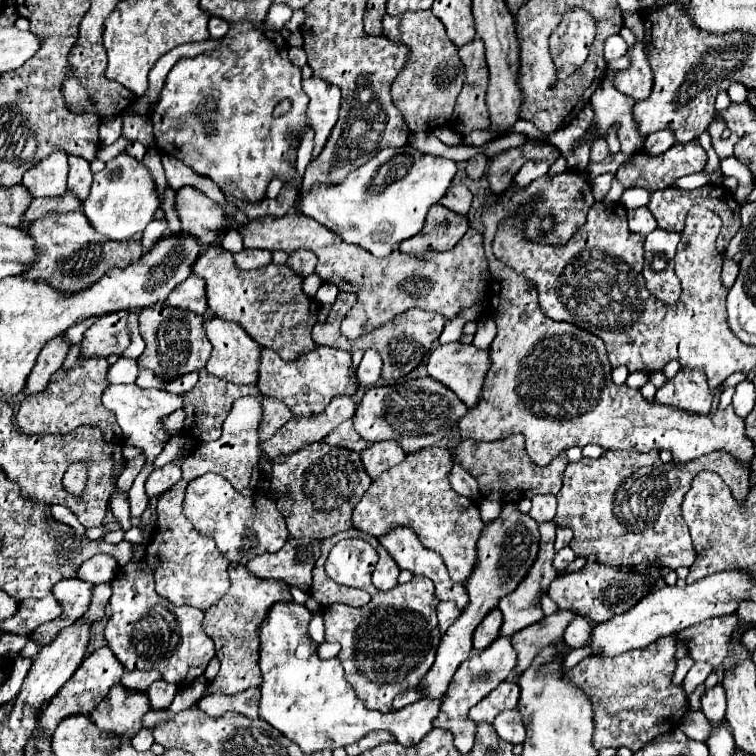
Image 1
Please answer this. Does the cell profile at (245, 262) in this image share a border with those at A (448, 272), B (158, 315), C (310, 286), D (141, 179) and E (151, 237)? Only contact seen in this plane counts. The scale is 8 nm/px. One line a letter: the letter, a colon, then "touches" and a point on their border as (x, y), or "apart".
A: touches (259, 248)
B: apart
C: apart
D: apart
E: apart

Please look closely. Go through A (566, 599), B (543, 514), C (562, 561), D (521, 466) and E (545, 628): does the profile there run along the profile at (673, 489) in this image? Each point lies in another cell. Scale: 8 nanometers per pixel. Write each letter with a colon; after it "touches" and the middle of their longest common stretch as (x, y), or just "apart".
A: touches (616, 566)
B: touches (555, 508)
C: touches (572, 550)
D: touches (562, 478)
E: apart

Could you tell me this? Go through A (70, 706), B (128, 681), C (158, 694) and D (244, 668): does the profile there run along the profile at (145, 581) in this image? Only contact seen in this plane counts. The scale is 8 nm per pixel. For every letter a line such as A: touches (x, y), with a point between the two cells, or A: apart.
A: touches (117, 658)
B: touches (146, 669)
C: touches (170, 682)
D: touches (208, 635)

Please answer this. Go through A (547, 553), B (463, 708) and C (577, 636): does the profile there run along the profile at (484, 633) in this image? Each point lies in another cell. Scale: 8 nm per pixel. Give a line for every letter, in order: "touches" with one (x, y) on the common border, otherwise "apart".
A: touches (502, 620)
B: touches (488, 645)
C: apart

